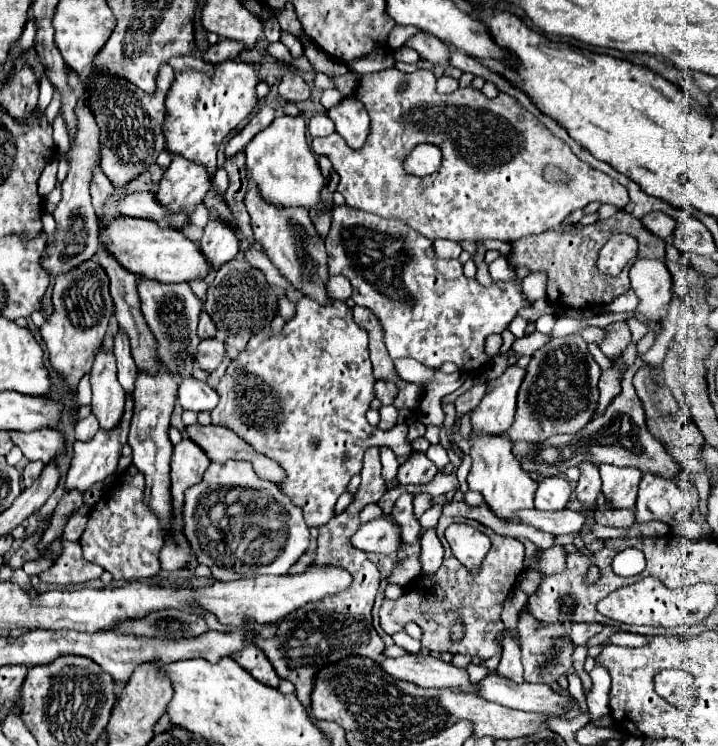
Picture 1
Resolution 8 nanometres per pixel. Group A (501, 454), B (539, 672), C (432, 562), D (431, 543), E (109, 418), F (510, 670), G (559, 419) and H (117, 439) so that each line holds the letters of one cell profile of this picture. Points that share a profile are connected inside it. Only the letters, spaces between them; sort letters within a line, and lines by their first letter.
A
B
C D
E
F
G
H

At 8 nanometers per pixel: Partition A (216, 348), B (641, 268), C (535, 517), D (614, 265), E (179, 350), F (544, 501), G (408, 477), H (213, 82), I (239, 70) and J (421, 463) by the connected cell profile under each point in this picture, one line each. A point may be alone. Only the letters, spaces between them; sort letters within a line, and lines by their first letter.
A
B
C
D
E
F
G J
H I

